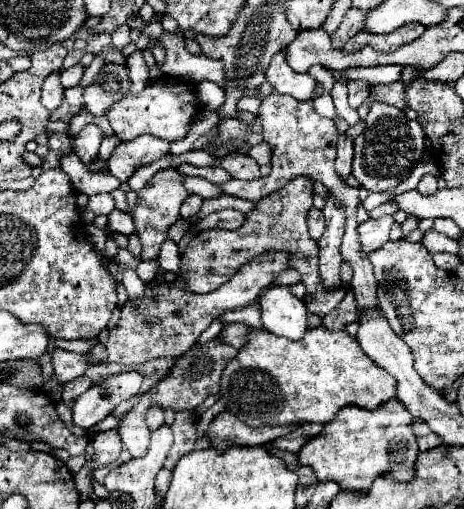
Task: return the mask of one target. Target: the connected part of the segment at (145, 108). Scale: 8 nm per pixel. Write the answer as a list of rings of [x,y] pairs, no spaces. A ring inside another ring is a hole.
[[[156,81],[148,83],[138,95],[124,95],[120,101],[116,101],[108,111],[106,117],[114,129],[114,133],[122,141],[130,141],[142,133],[150,133],[168,141],[182,139],[188,131],[190,121],[194,119],[200,103],[196,97],[196,85],[192,83],[180,83],[180,81]]]

